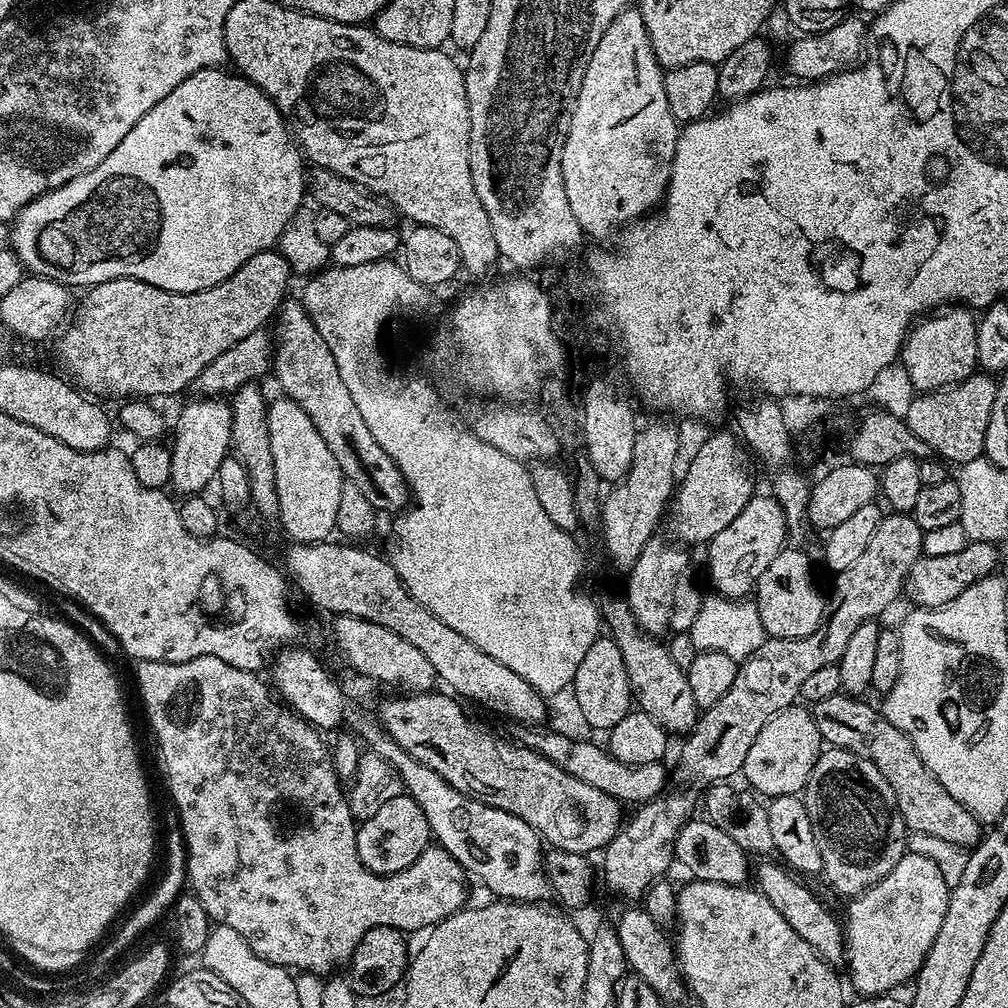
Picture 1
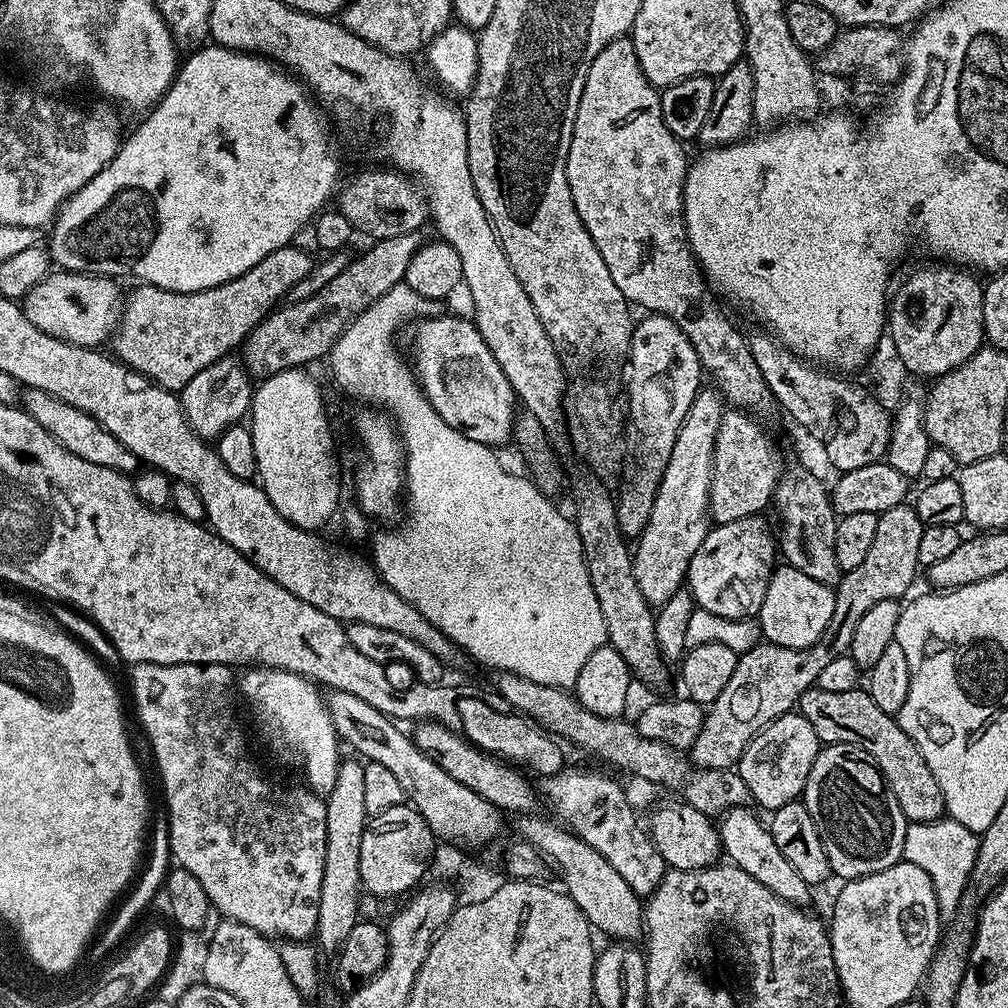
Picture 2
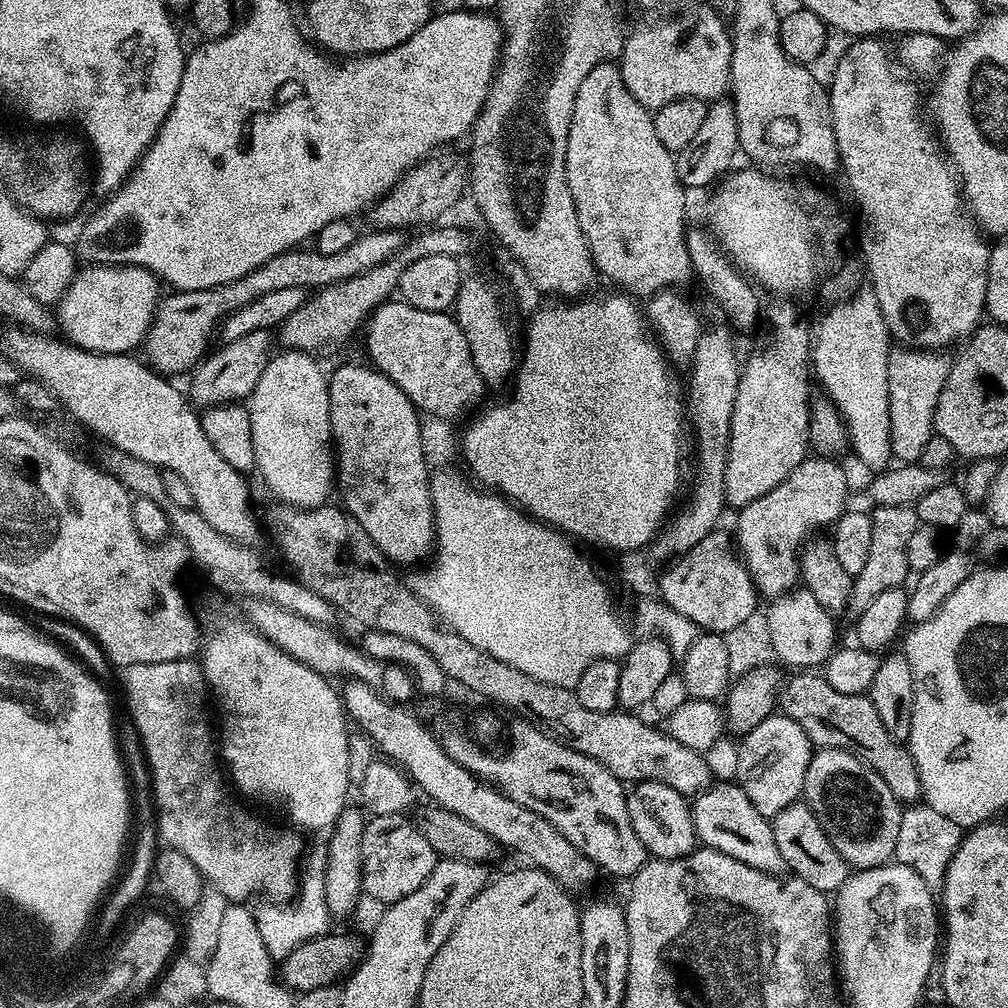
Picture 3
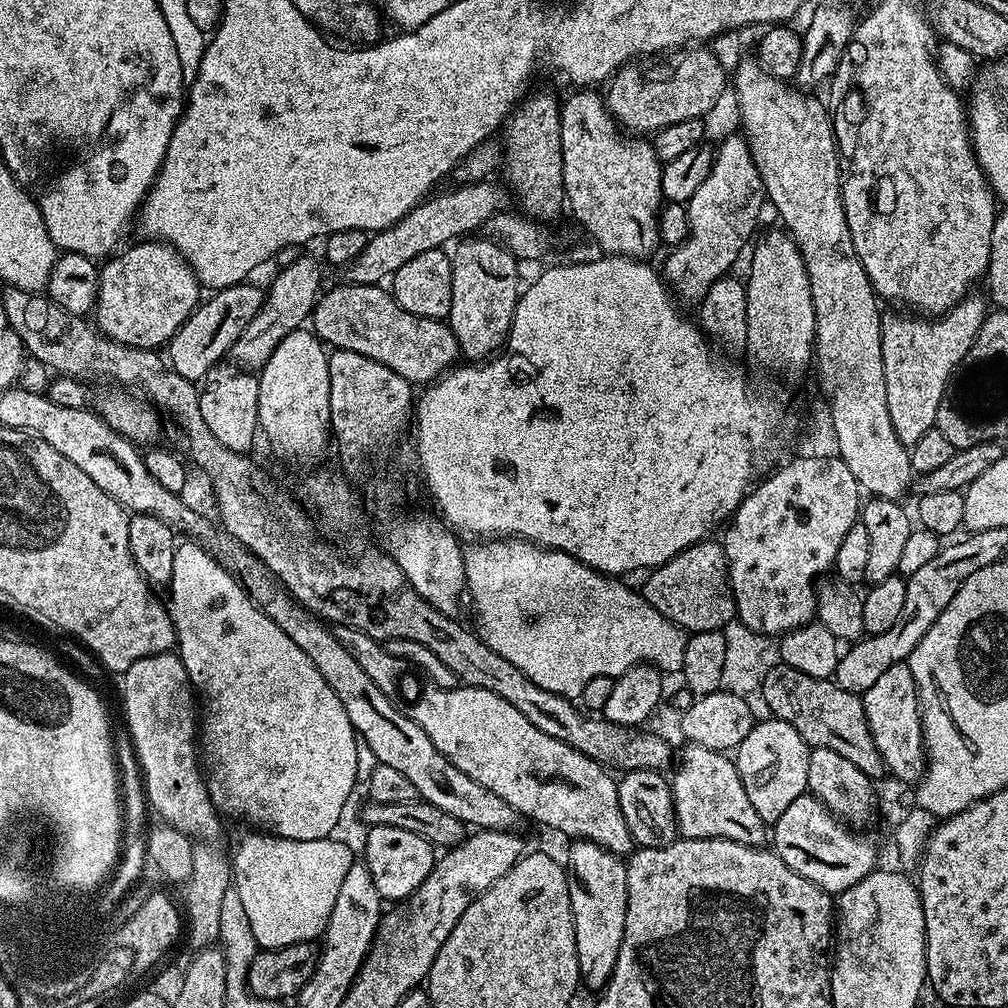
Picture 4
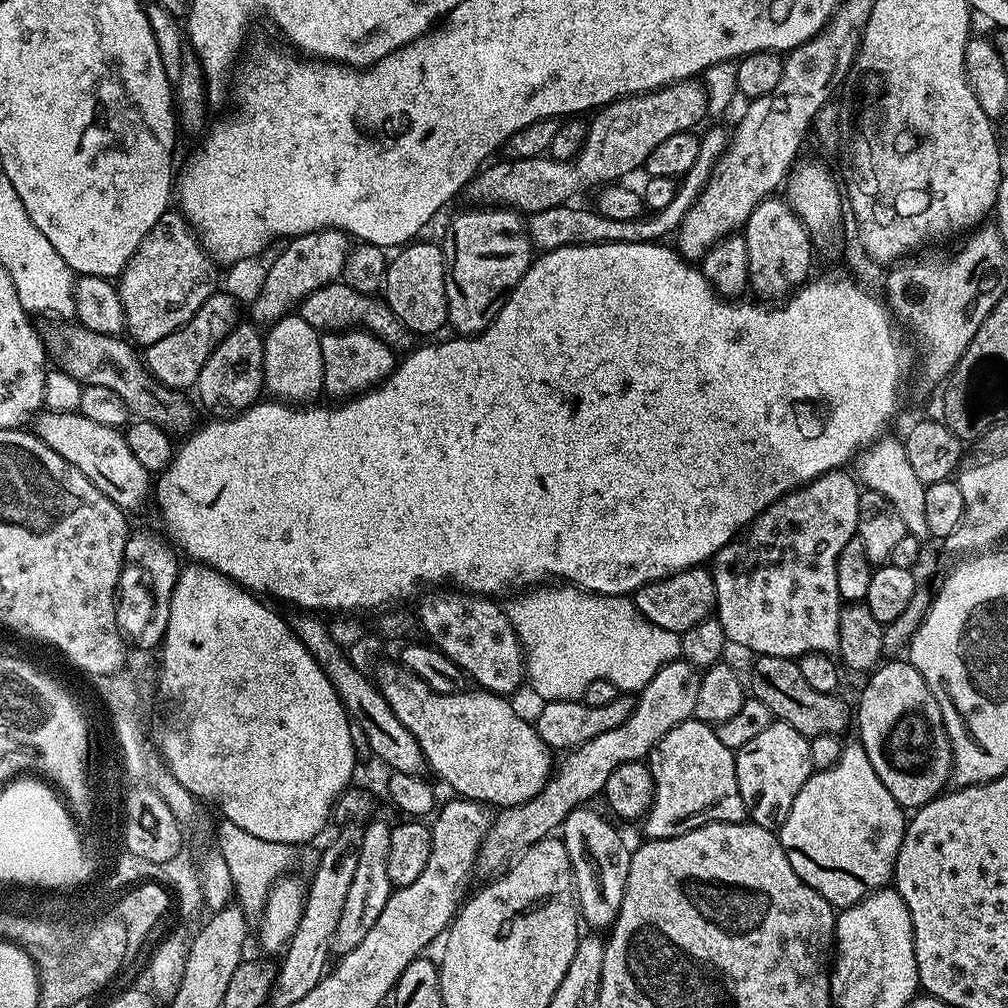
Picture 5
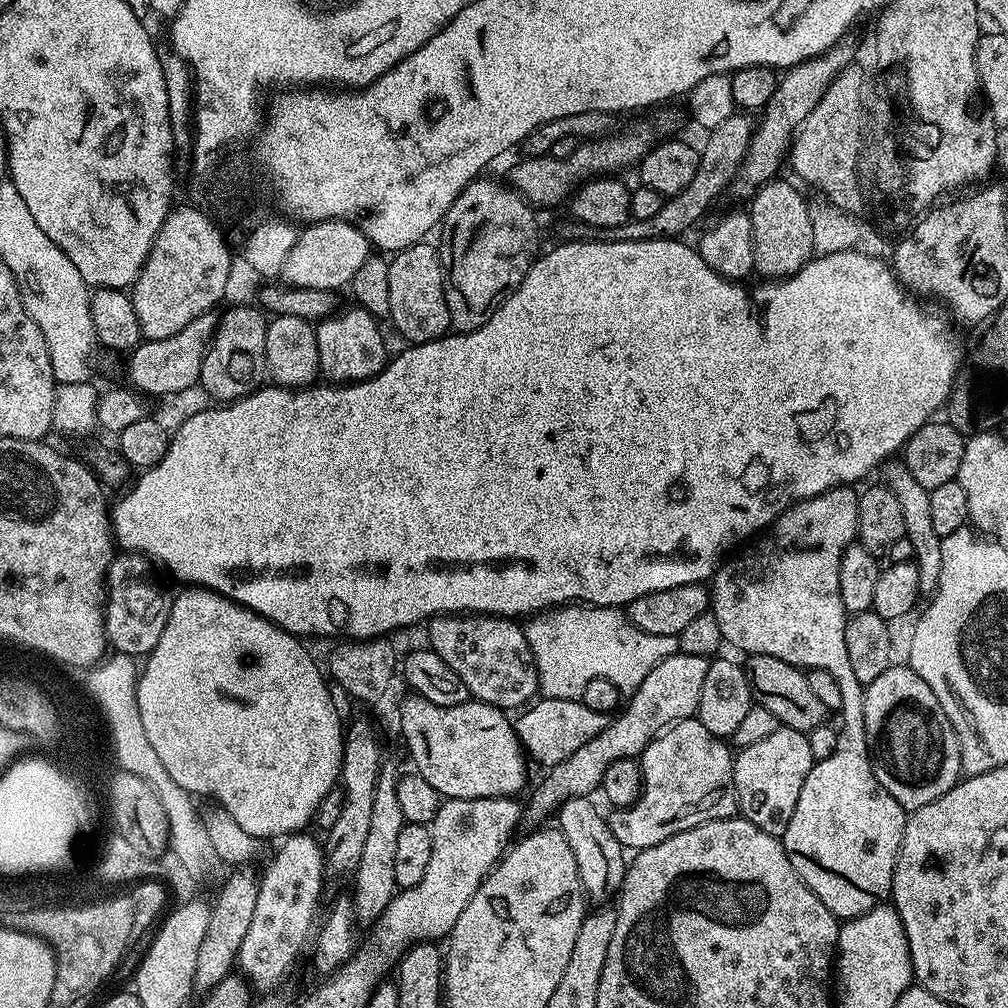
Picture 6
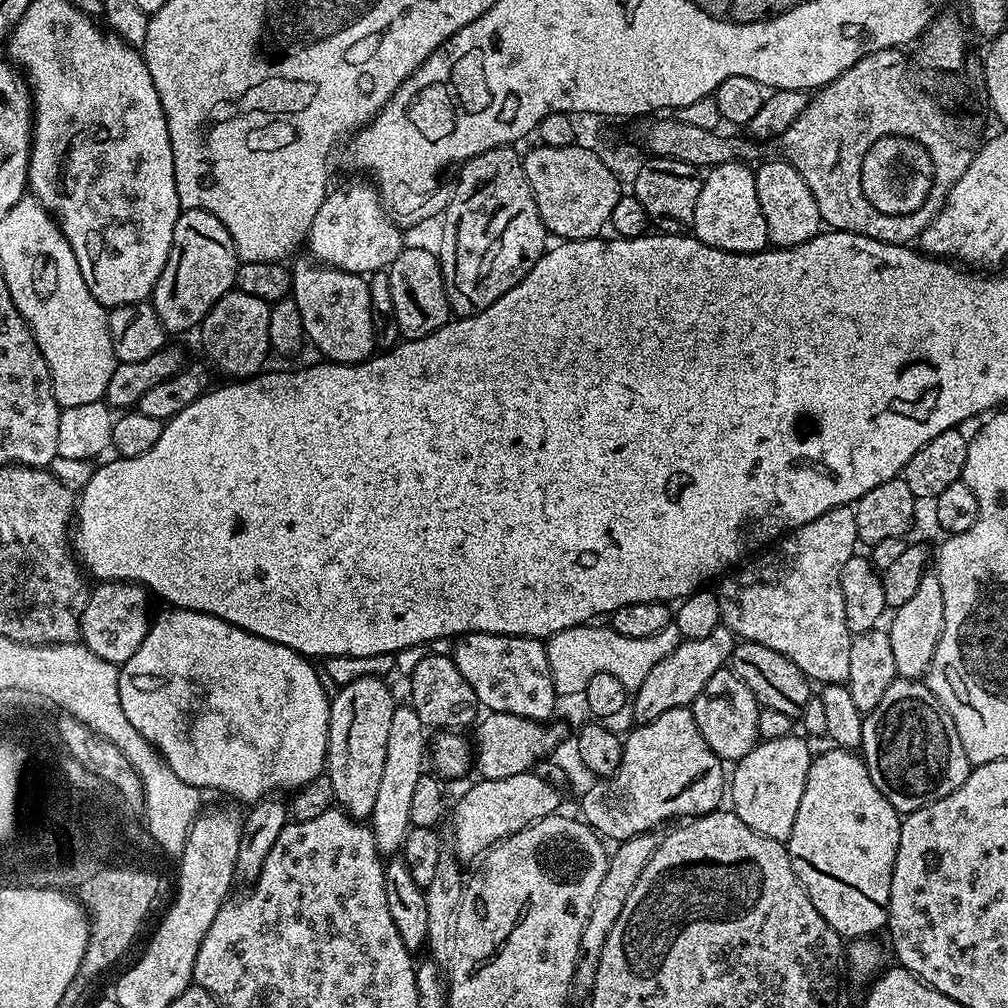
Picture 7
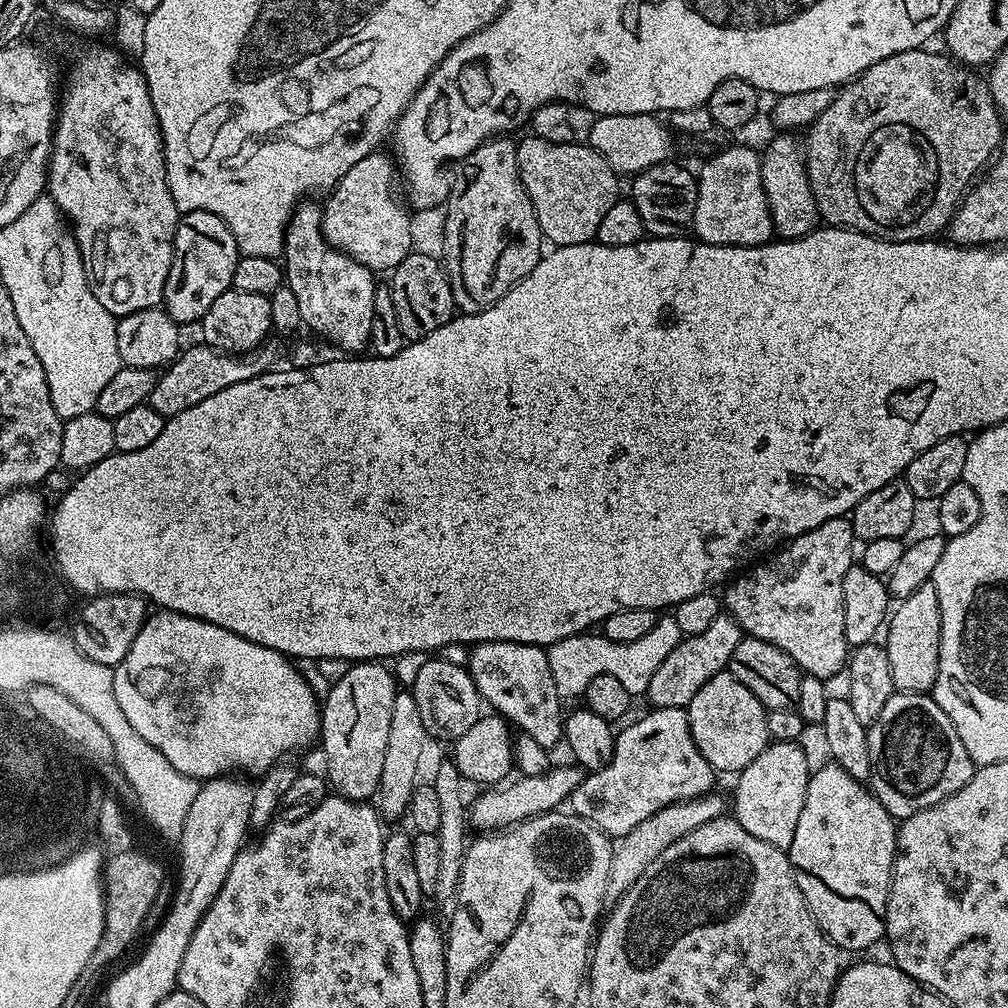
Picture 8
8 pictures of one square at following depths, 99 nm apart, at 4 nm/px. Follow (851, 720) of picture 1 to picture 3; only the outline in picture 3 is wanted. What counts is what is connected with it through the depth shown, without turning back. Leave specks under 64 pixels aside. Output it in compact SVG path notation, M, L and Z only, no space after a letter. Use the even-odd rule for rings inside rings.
M800 670L787 677L778 697L783 715L789 716L802 730L817 749L841 748L855 752L869 768L880 775L882 782L890 786L894 798L901 802L916 802L921 799L920 775L912 753L901 741L893 738L890 730L878 718L874 702L868 695L842 694L824 680L823 675L812 670Z

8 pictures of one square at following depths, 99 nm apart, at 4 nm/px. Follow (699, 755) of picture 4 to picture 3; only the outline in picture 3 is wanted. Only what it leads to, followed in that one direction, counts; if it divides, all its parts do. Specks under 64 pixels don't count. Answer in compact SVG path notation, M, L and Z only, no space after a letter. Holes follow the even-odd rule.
M713 783L711 788L707 788L691 801L697 841L705 848L713 848L722 854L730 854L730 858L738 858L738 862L746 862L746 866L754 866L754 870L783 873L786 865L782 850L778 850L778 842L774 842L771 819L758 814L754 802L746 798L739 783L731 783Z

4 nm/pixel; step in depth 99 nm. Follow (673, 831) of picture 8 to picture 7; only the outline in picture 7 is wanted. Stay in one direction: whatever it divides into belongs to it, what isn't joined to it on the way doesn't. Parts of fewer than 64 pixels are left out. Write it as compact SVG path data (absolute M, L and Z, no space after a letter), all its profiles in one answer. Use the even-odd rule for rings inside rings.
M652 834L635 836L630 840L619 841L608 857L608 869L598 885L598 894L594 894L594 902L590 906L590 914L586 918L586 926L580 939L580 953L576 958L576 969L572 974L573 989L584 994L591 993L594 978L598 978L598 962L602 958L602 946L606 946L606 938L610 938L610 930L614 930L614 922L618 922L618 914L622 914L622 906L626 906L626 898L630 898L630 890L634 890L634 882L638 882L638 874L646 862L654 854L658 843Z

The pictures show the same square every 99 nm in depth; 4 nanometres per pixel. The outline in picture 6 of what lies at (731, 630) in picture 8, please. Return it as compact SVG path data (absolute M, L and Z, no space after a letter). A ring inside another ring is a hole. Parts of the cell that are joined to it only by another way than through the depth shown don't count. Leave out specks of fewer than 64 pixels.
M682 651L666 658L666 662L658 662L658 666L654 666L654 670L646 674L642 686L638 686L638 690L627 697L619 715L609 719L602 734L590 738L590 742L574 750L570 758L560 764L551 765L552 781L549 782L548 789L537 798L537 810L548 812L553 807L553 811L558 801L564 797L592 794L592 791L600 788L610 762L639 757L644 747L656 739L665 728L675 724L677 720L695 717L699 710L699 699L709 663L709 657Z

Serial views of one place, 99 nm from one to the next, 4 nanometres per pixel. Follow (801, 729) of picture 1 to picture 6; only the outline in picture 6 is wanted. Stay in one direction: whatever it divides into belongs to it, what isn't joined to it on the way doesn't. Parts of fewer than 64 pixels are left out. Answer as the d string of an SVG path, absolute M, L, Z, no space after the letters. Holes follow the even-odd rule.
M779 726L774 734L760 742L741 747L732 762L732 777L736 791L736 806L739 815L750 821L766 834L783 837L794 806L798 806L798 794L802 794L802 782L810 774L814 757L805 733Z

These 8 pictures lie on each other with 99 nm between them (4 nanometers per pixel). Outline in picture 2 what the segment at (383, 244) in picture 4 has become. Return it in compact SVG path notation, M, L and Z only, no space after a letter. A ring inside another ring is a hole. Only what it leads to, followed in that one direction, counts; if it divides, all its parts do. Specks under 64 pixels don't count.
M289 246L274 250L274 254L266 254L266 258L262 258L258 266L250 266L246 274L206 290L171 292L147 282L141 283L136 286L140 288L127 293L122 319L110 340L111 351L117 360L135 372L141 372L153 385L169 390L182 389L194 374L198 374L198 370L206 370L206 366L221 360L226 354L235 353L243 345L245 337L287 297L288 291L310 274L313 263L313 253Z

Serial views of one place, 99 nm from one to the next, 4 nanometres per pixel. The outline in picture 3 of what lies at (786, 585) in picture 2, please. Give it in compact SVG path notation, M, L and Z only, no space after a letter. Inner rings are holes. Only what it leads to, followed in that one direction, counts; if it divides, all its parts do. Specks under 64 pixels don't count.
M803 586L775 597L771 604L772 609L767 609L766 615L773 657L777 661L780 659L781 665L789 664L792 670L816 670L824 665L838 644L833 613L828 612L826 606L822 606L818 598L814 598L814 594Z

